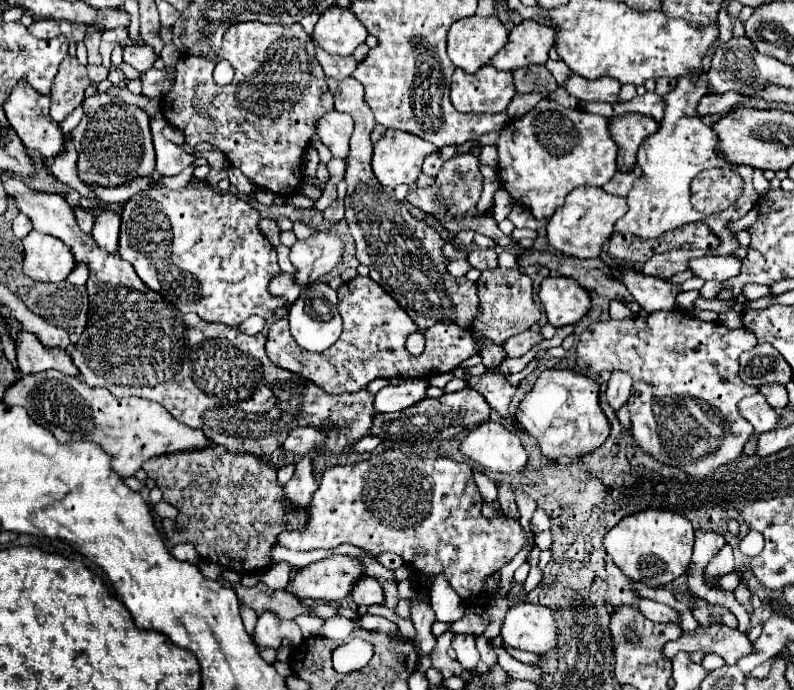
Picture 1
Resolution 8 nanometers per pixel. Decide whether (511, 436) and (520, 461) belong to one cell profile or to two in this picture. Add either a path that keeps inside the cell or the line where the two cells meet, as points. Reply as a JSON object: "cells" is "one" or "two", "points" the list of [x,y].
{"cells":"one","points":[[515,449]]}

